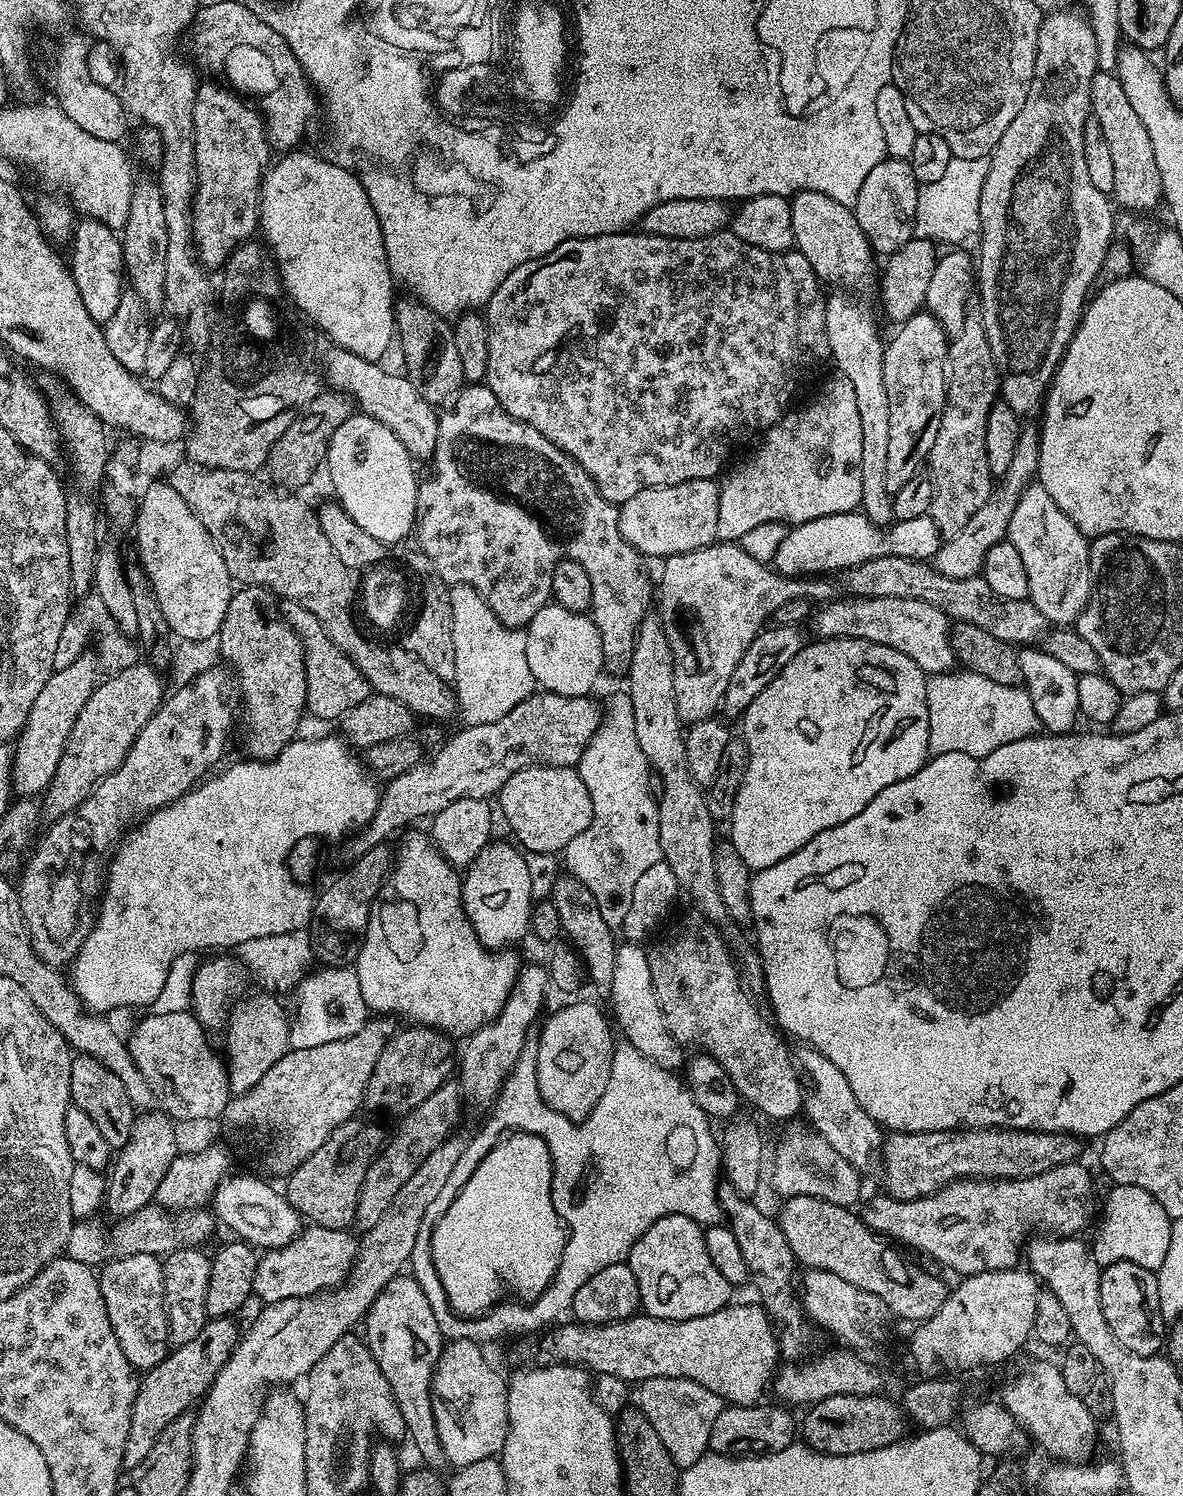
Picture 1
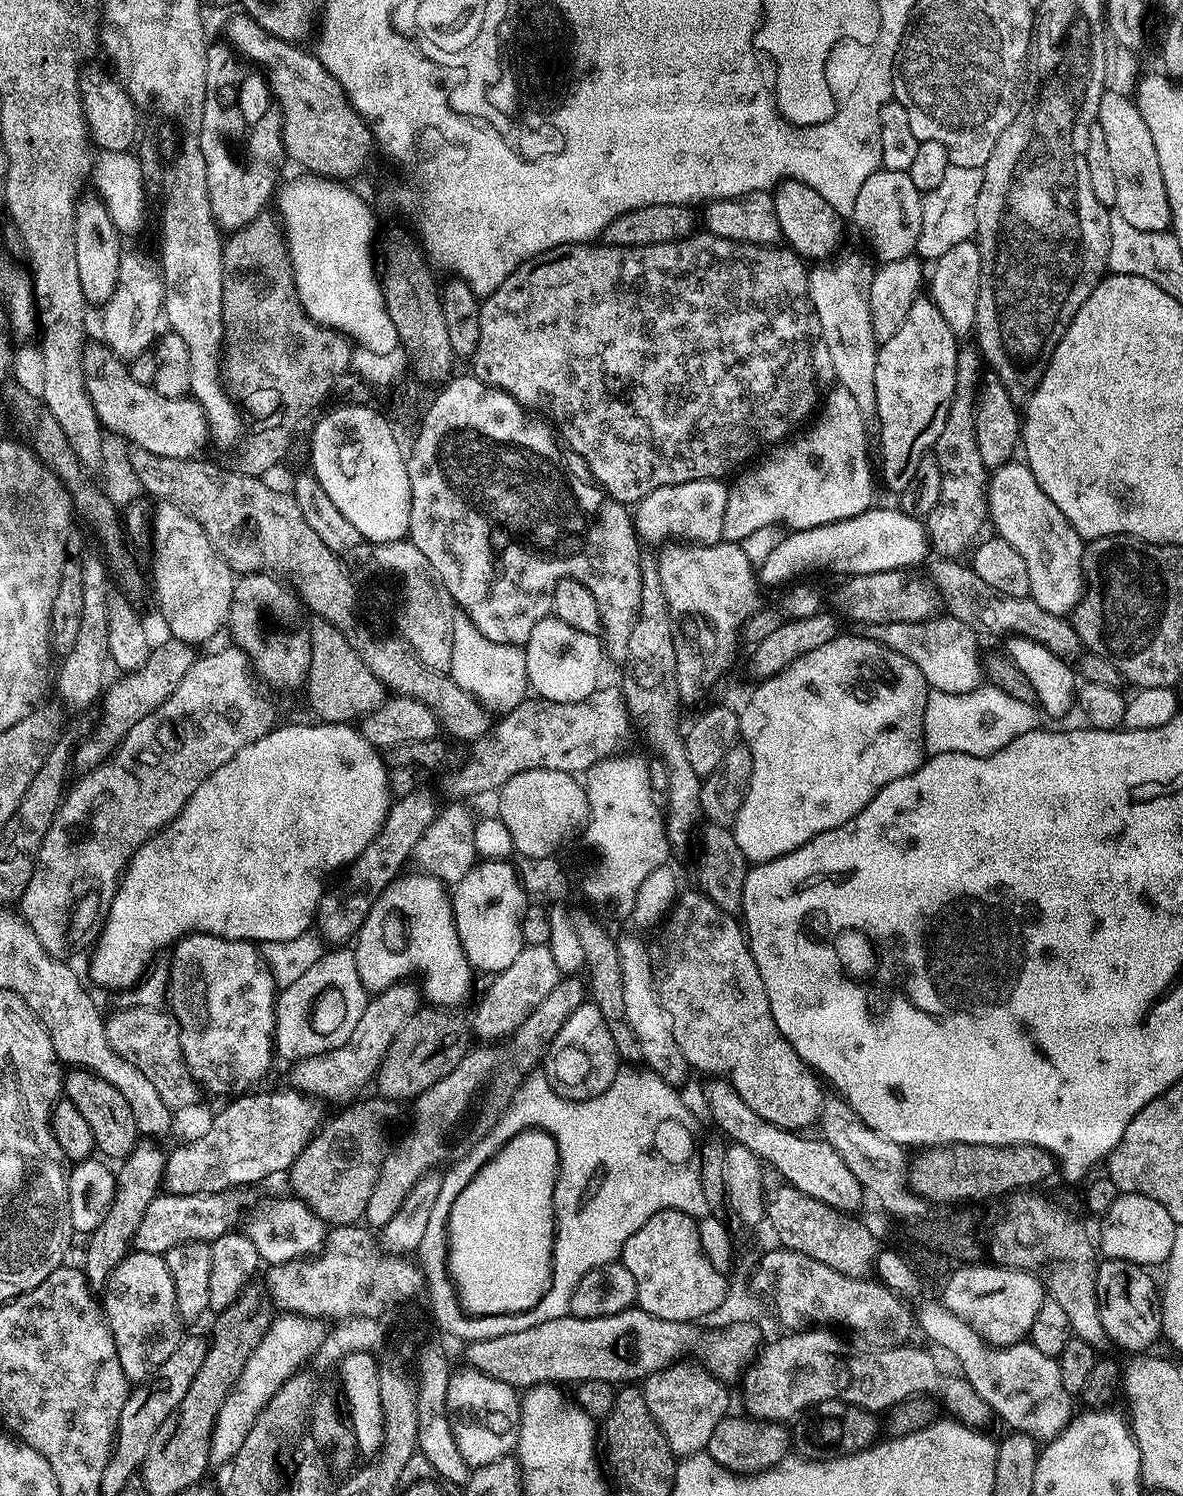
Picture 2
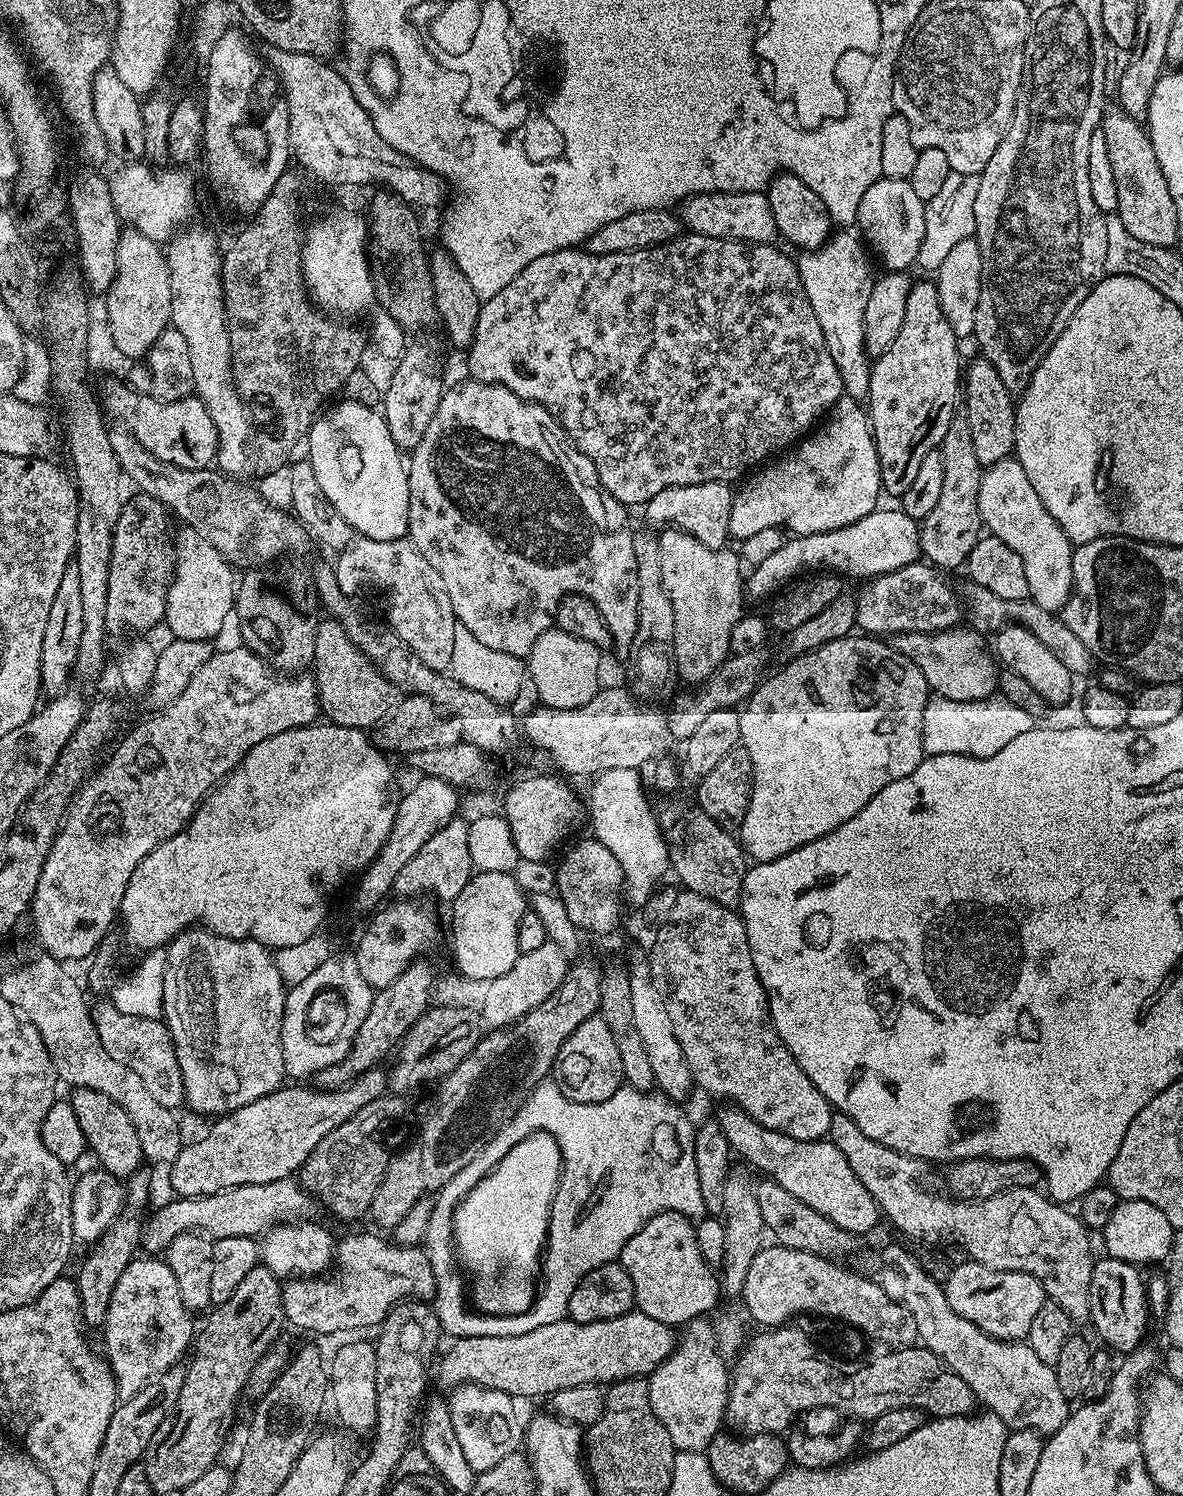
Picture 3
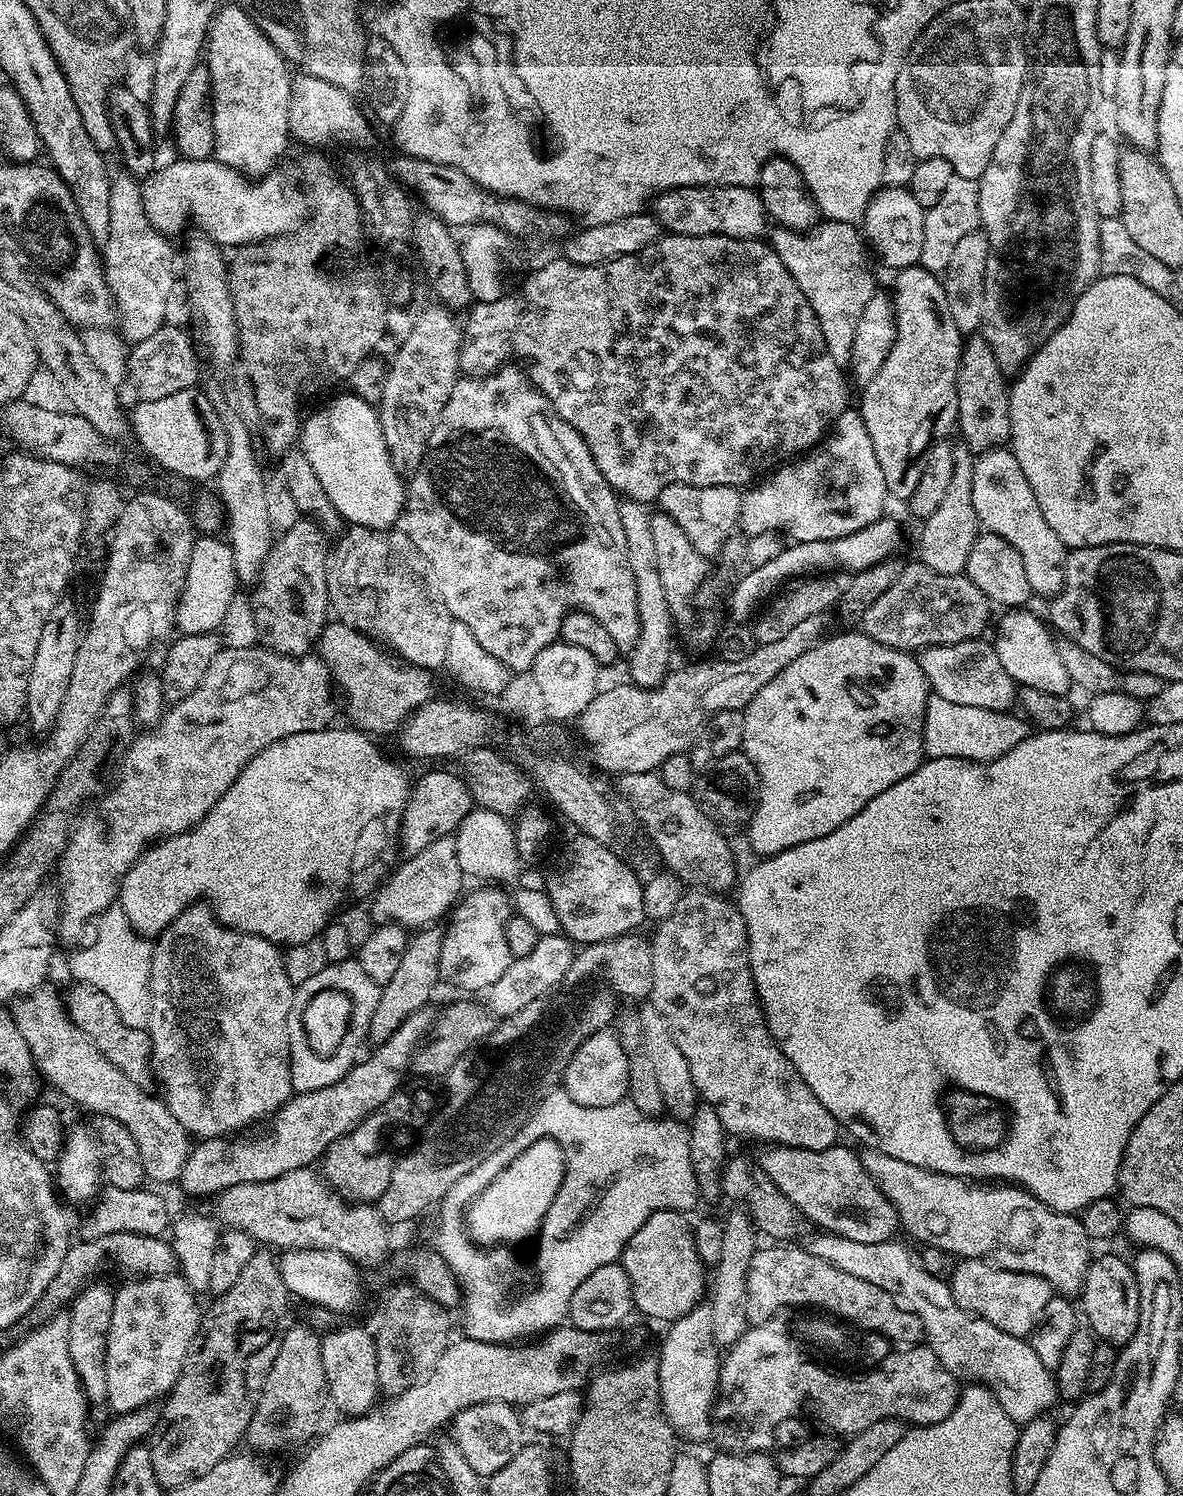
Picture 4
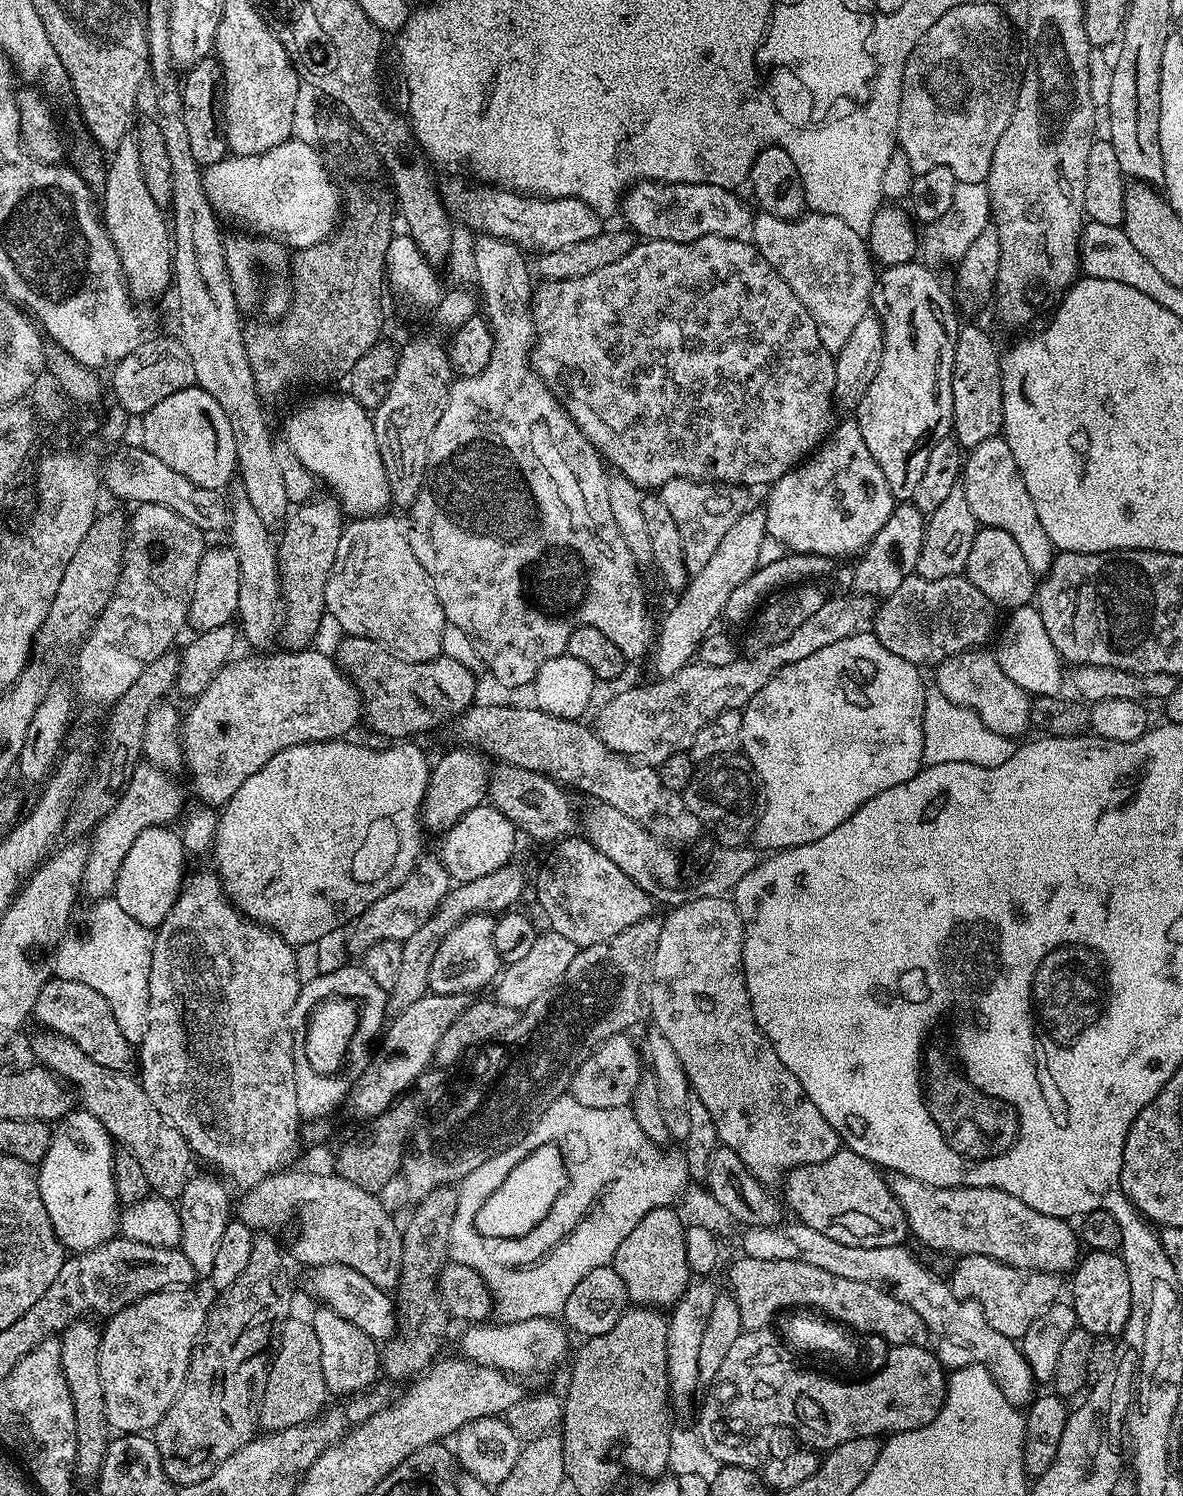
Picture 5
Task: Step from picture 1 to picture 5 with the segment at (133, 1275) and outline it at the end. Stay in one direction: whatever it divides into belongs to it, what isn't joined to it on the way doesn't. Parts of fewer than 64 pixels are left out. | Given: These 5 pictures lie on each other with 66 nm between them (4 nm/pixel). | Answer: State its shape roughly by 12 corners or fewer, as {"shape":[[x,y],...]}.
{"shape":[[177,1287],[107,1317],[109,1429],[148,1434],[182,1390],[206,1304]]}

